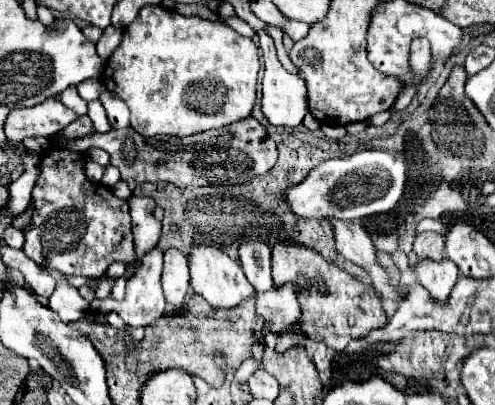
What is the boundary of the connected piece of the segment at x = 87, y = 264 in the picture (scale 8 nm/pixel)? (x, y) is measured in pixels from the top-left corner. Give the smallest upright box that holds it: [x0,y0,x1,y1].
[23,144,135,278]

